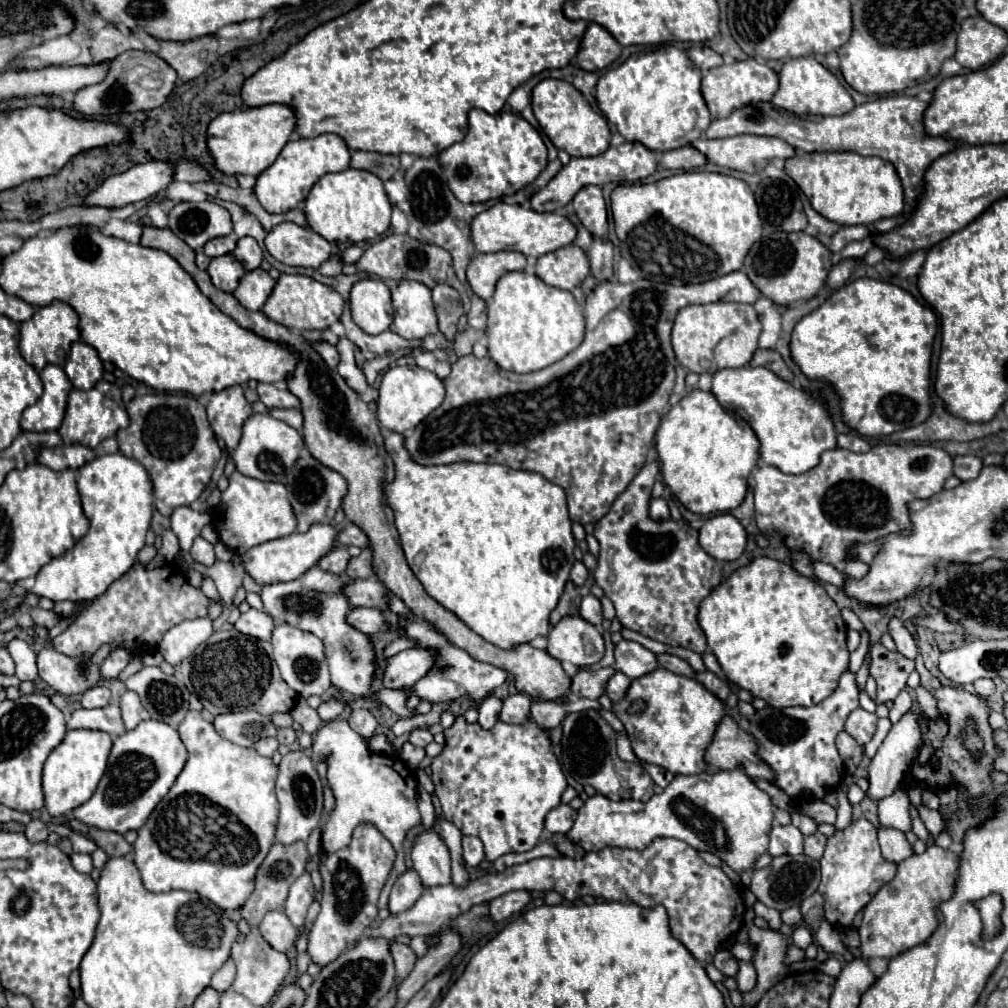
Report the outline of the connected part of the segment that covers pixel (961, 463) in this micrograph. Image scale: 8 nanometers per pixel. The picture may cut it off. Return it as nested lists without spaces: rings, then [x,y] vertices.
[[[958,455],[954,457],[954,475],[960,481],[970,481],[976,479],[976,475],[982,469],[982,461],[974,455]]]

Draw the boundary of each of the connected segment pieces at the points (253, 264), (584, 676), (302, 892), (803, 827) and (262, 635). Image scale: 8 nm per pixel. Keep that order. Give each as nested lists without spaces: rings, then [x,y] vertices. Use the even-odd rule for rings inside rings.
[[[252,237],[238,239],[238,245],[236,245],[236,249],[234,249],[232,255],[236,259],[240,259],[240,263],[244,265],[246,271],[254,271],[262,263],[262,249],[258,247],[258,243]]]
[[[604,667],[598,671],[586,671],[582,669],[576,677],[572,677],[572,695],[578,697],[588,697],[588,699],[598,699],[604,695],[604,683],[616,673],[614,667]]]
[[[304,873],[302,877],[296,879],[296,883],[290,887],[290,895],[286,899],[284,913],[292,921],[294,927],[302,927],[306,921],[308,907],[314,903],[314,883],[310,873]]]
[[[794,811],[794,813],[792,813],[792,823],[794,823],[804,835],[814,835],[814,833],[818,831],[816,821],[812,821],[810,817],[806,817],[806,815],[800,813],[800,811]]]
[[[250,609],[248,613],[242,613],[240,619],[234,625],[240,633],[262,639],[262,641],[270,641],[272,631],[274,631],[274,619],[258,609]]]

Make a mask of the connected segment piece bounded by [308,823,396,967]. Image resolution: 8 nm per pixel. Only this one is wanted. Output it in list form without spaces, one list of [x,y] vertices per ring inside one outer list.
[[[362,823],[354,829],[348,847],[328,855],[320,865],[324,879],[324,895],[320,901],[320,913],[312,925],[308,937],[308,955],[320,967],[326,967],[338,959],[350,945],[354,945],[370,927],[378,915],[378,895],[390,875],[396,859],[394,847],[388,839],[370,823]]]

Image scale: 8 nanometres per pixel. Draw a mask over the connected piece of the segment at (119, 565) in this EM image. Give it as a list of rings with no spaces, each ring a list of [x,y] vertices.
[[[122,453],[96,457],[94,461],[78,469],[78,491],[82,497],[84,513],[92,523],[90,531],[66,555],[54,557],[40,569],[40,573],[36,575],[36,585],[30,589],[30,593],[34,593],[36,597],[48,597],[52,601],[96,599],[110,587],[112,581],[120,579],[134,565],[138,551],[144,547],[144,539],[150,529],[150,519],[154,513],[154,489],[148,471],[136,459],[128,459]]]

